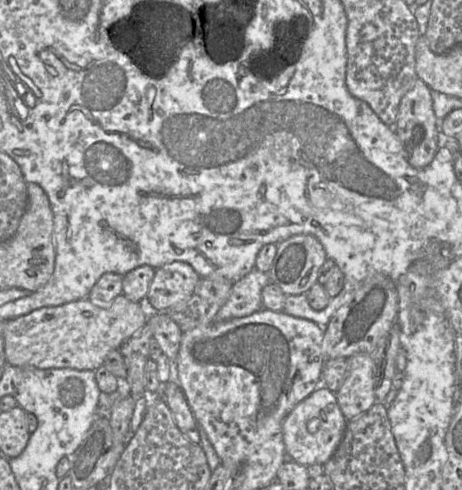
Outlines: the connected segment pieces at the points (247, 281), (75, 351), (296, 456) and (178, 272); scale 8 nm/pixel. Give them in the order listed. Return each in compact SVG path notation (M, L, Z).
M252 269L242 279L234 282L227 301L212 323L249 316L263 308L262 290L271 282L268 273Z
M124 294L104 306L97 306L86 298L59 306L43 307L5 321L6 361L15 367L96 371L104 365L111 351L119 350L122 343L137 334L147 321L148 316L140 303L129 300Z
M319 386L307 398L298 403L282 423L283 441L289 459L304 465L323 465L338 448L348 421L343 416L335 393Z
M175 261L155 270L147 299L154 312L186 300L194 291L200 275L187 262Z

